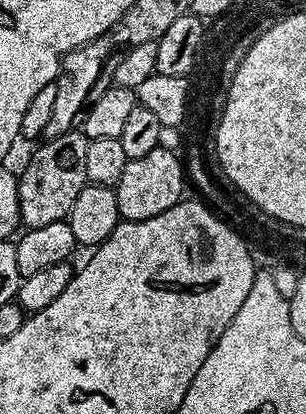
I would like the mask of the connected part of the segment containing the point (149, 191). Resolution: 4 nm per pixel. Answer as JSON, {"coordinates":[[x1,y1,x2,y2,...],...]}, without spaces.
{"coordinates":[[159,144,152,148,152,152,127,161,117,185,113,187,118,217,124,222,152,220,152,216,160,216,160,212,168,212,168,208,183,201,182,189,185,186,188,186,188,178,184,173,183,159]]}

